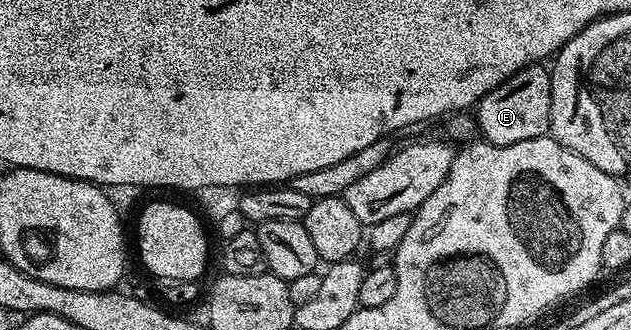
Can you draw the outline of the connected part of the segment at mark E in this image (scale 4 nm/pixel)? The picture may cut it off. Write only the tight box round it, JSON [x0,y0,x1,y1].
[475,64,552,146]

